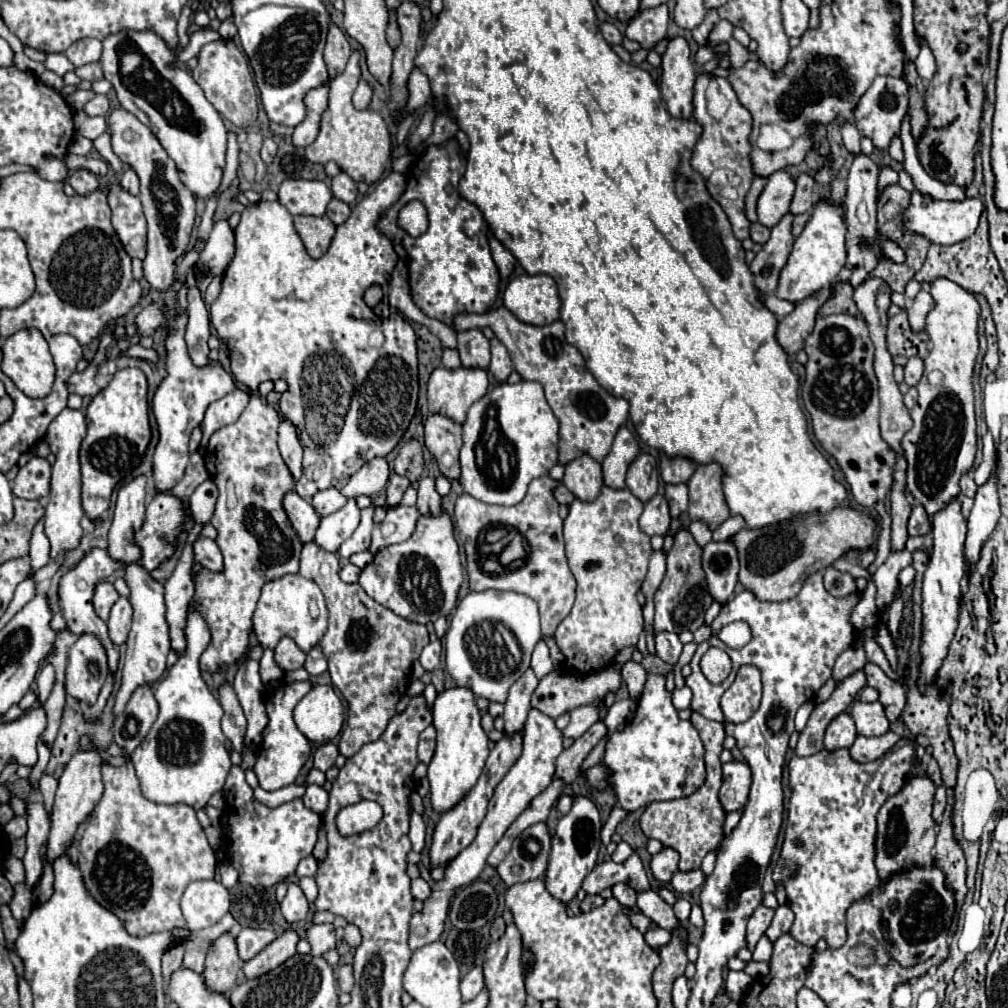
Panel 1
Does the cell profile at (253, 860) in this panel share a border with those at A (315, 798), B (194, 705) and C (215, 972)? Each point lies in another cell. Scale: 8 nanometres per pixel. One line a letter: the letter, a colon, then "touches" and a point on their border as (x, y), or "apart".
A: touches (309, 808)
B: touches (226, 777)
C: apart

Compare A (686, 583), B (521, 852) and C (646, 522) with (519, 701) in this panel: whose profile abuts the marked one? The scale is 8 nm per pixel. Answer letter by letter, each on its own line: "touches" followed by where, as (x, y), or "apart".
A: apart
B: apart
C: apart

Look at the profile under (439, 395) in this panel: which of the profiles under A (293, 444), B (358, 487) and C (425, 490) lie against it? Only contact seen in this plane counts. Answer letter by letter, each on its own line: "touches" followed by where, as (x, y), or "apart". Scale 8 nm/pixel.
A: apart
B: apart
C: apart

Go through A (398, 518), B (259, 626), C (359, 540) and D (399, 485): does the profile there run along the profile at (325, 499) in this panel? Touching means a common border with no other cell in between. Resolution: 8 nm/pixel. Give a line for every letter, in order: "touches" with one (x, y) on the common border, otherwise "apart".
A: apart
B: apart
C: apart
D: apart

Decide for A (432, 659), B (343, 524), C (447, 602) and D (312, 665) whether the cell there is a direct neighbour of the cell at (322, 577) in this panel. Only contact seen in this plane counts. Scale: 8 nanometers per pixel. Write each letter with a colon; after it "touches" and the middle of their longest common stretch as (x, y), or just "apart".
A: touches (422, 649)
B: touches (323, 548)
C: touches (388, 607)
D: touches (325, 658)

